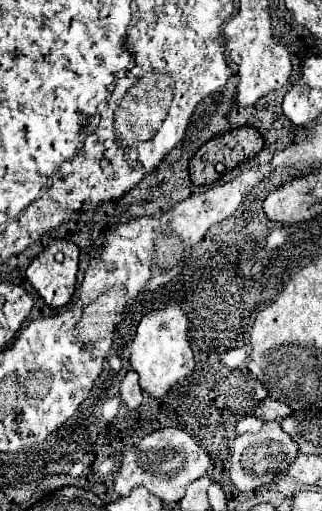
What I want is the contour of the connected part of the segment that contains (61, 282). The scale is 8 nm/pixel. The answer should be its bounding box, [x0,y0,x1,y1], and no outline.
[26,240,78,308]

